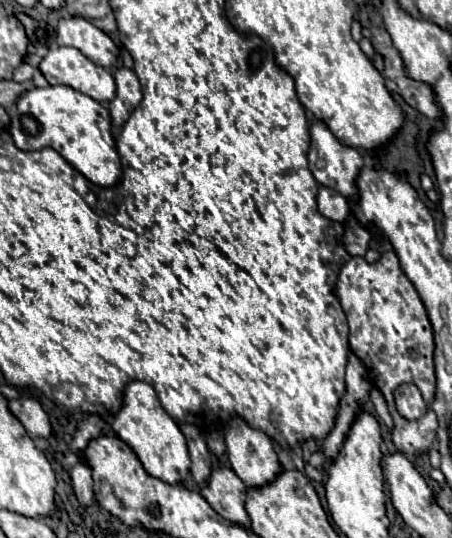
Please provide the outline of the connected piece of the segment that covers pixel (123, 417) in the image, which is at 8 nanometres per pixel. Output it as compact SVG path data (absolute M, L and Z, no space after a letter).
M131 382L125 388L125 404L115 416L113 430L119 434L121 440L125 440L135 450L141 464L151 476L167 484L183 484L183 480L189 478L191 458L189 458L185 436L175 424L175 420L161 408L155 390L149 384Z

